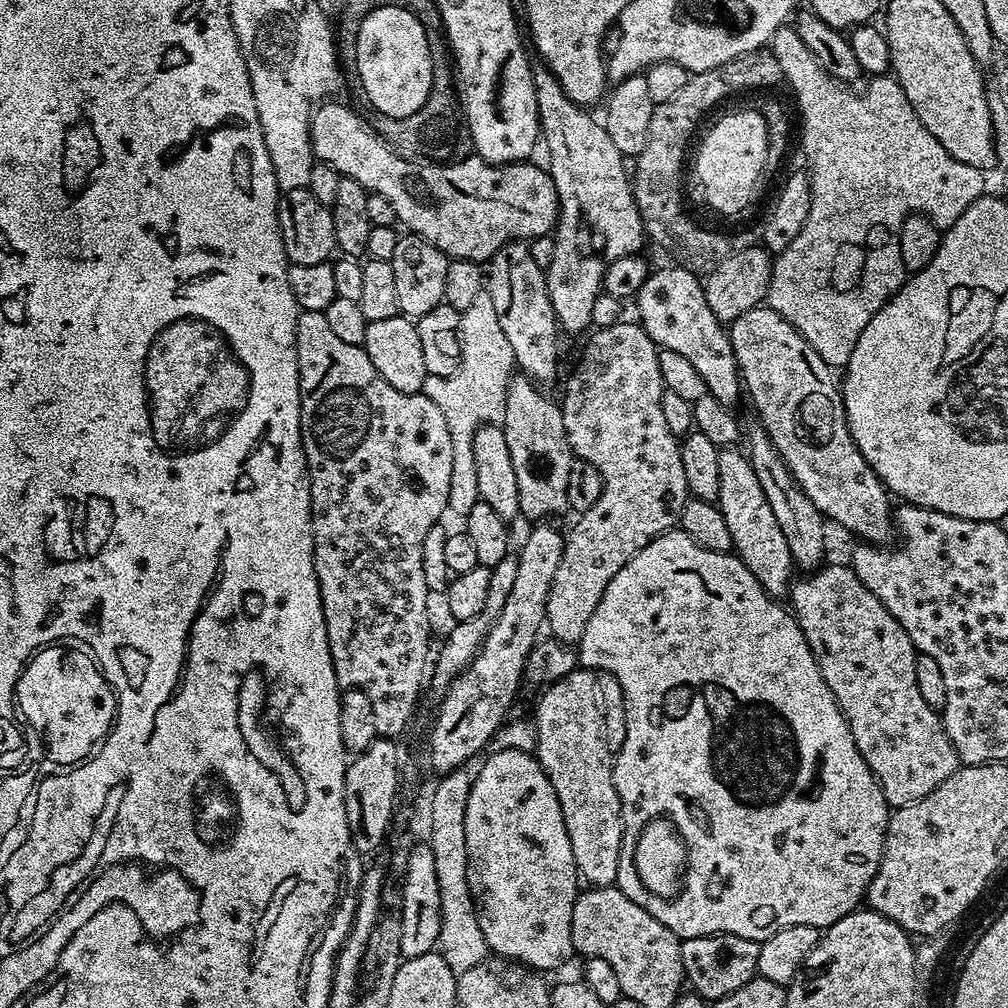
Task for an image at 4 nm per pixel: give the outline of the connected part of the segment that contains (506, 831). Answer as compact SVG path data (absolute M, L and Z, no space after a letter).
M502 749L492 754L480 773L475 773L464 819L468 885L476 901L478 926L482 926L489 953L533 970L560 968L574 956L572 915L578 895L574 850L562 818L562 806L558 794L554 794L554 786L550 786L550 778L546 778L533 753Z

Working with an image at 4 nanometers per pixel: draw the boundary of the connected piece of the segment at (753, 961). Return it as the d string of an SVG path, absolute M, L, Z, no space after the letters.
M699 936L680 941L682 950L682 966L684 967L685 981L691 991L709 1002L715 1002L734 994L738 986L746 986L758 975L758 950L760 944L754 940L738 938L737 936Z

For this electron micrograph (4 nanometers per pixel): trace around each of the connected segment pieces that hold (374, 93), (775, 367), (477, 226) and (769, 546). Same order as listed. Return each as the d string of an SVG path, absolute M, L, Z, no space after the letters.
M381 3L370 14L366 14L356 39L356 61L368 101L390 118L406 118L414 114L422 102L426 102L432 89L432 51L426 42L426 30L420 19L408 8L396 4Z
M757 306L746 310L746 314L742 314L736 320L733 320L730 327L727 329L728 337L732 343L734 350L734 358L736 365L740 367L740 379L742 381L743 391L752 399L752 404L756 407L756 412L760 415L758 418L759 423L763 425L765 431L768 432L769 437L772 439L774 446L778 450L778 454L783 458L786 466L793 474L798 486L805 492L807 498L813 502L814 506L818 508L821 514L829 521L832 520L840 528L845 528L848 532L853 532L857 537L857 541L874 544L877 546L884 546L889 543L888 540L894 536L894 504L890 499L890 493L884 484L878 478L878 474L874 474L874 470L866 462L866 458L862 458L862 454L858 450L858 446L854 442L854 438L848 429L848 419L844 413L844 398L842 395L841 385L834 377L833 369L828 367L826 362L822 362L822 358L818 354L818 350L814 350L814 346L810 346L810 342L806 342L806 338L802 338L802 334L794 327L790 326L790 322L786 322L786 318L782 318L782 314L778 314L767 306Z
M324 102L313 111L312 121L310 122L310 138L312 139L312 155L321 164L328 164L340 176L349 176L354 182L358 182L369 192L386 198L386 202L390 202L393 217L397 221L400 220L405 224L409 233L421 236L423 240L429 240L434 246L438 246L438 250L442 250L448 257L454 260L475 260L477 262L488 262L492 259L500 248L506 246L512 241L531 242L535 236L549 235L555 229L560 215L560 199L556 193L556 187L552 181L552 177L548 175L543 167L535 168L532 162L521 162L518 164L487 164L485 160L481 160L479 156L469 155L469 160L460 160L457 164L453 162L413 162L405 160L399 152L393 152L392 147L388 145L383 138L369 128L363 116L359 112L353 110L347 103L344 104L328 104L332 102Z
M724 446L717 454L720 482L718 503L722 518L726 518L726 527L730 530L735 555L747 566L750 574L758 578L758 582L769 596L784 598L789 595L794 583L794 565L790 549L786 544L785 535L782 534L782 528L774 518L774 511L770 508L766 494L763 493L762 483L752 469L749 457L738 449L736 446Z

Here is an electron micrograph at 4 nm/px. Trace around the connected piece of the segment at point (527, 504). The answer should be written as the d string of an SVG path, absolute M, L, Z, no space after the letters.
M523 374L513 378L508 383L506 414L502 425L510 441L510 462L514 462L514 474L517 475L520 513L524 518L532 520L531 522L541 521L547 517L546 514L556 514L567 507L567 482L574 459L561 405L557 401L555 404L544 392L547 391L541 390Z

